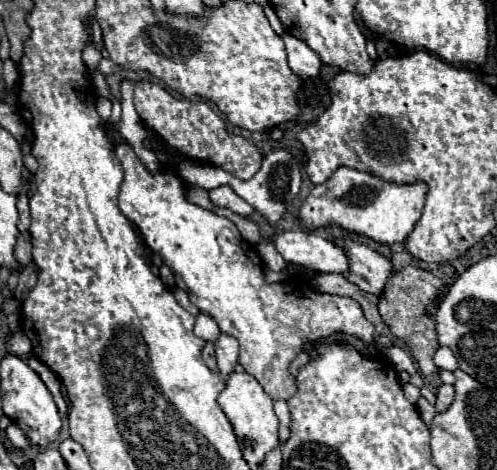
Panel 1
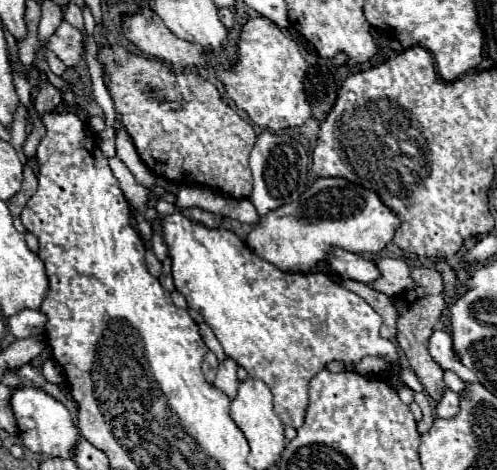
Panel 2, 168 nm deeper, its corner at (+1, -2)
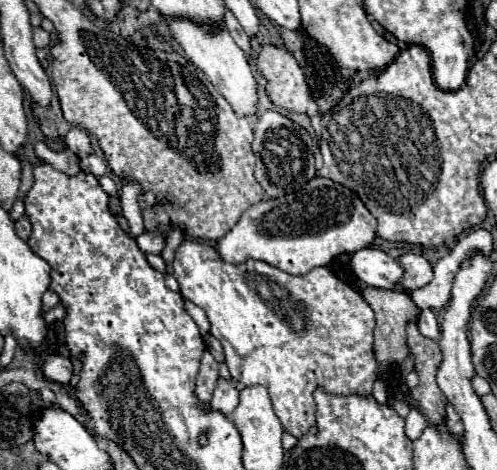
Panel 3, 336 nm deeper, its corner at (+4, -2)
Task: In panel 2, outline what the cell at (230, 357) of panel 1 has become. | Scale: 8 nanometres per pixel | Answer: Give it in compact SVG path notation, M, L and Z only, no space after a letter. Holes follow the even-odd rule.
M225 360L219 364L217 368L217 378L215 378L215 388L219 388L221 392L225 392L229 398L235 398L237 396L237 386L239 386L239 380L237 380L237 364L233 360Z

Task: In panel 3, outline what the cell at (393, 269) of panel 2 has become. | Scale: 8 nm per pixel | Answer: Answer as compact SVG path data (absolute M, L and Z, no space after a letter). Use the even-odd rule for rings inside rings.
M404 254L398 258L404 276L400 278L400 288L404 288L406 292L414 292L422 286L426 286L434 274L432 274L432 266L424 256L416 256L416 254Z

